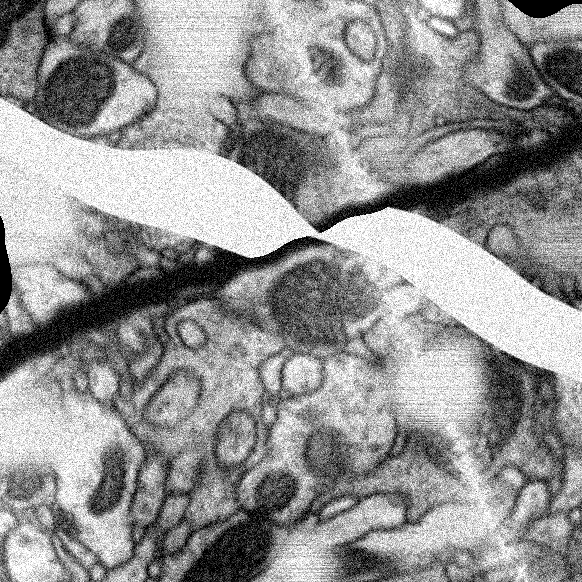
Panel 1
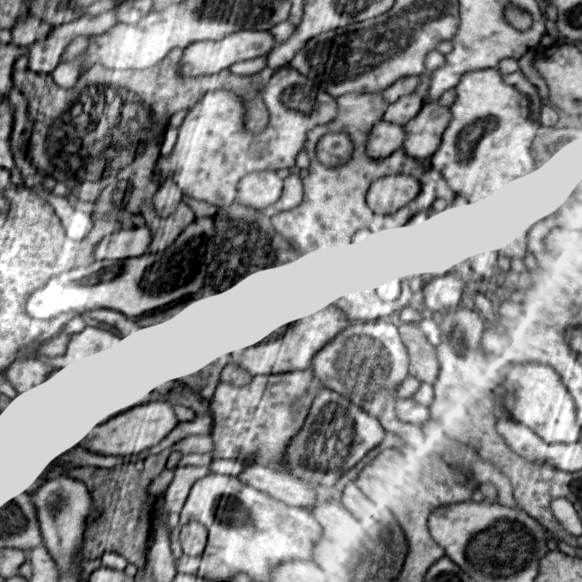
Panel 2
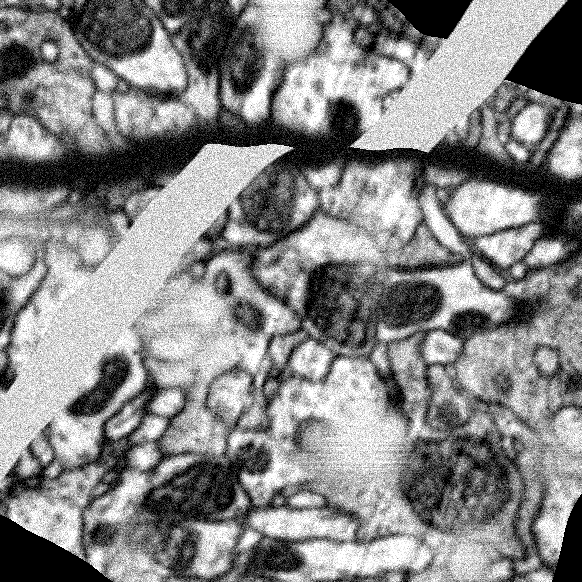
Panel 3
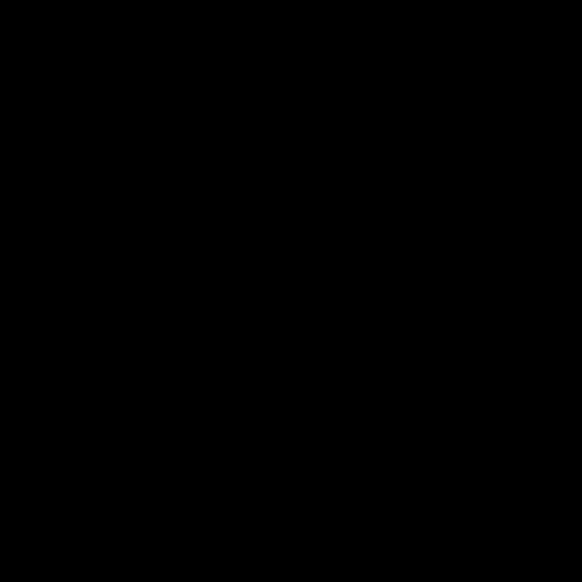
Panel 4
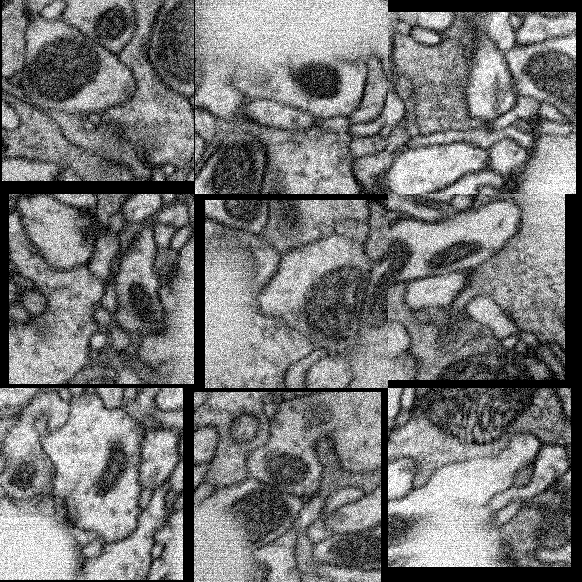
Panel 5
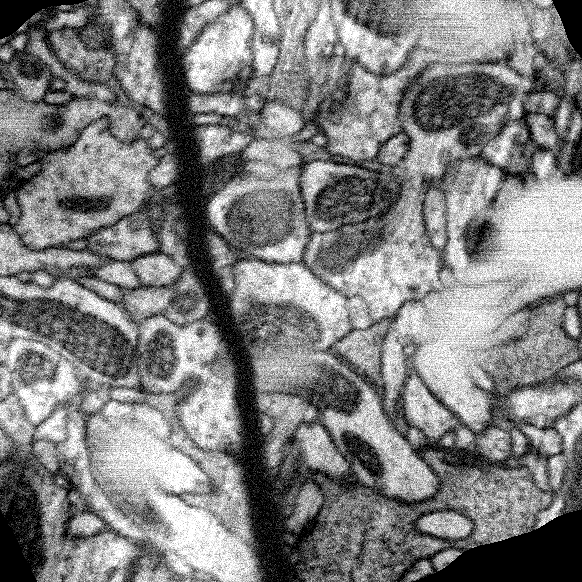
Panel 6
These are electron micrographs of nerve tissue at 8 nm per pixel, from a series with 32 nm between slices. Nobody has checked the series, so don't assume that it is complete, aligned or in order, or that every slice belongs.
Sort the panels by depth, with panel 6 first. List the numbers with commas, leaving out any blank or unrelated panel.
6, 5, 2, 1, 3

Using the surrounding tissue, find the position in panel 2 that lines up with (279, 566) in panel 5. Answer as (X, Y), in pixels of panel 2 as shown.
(322, 5)

